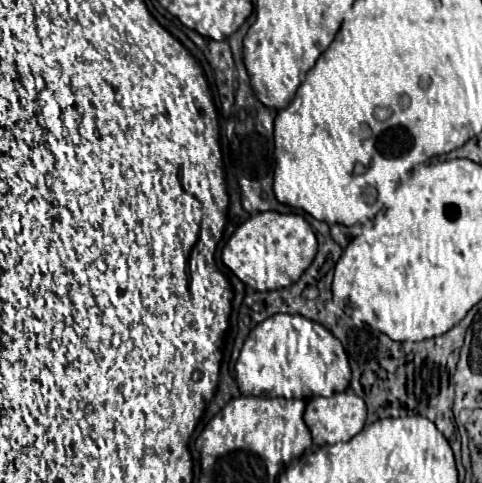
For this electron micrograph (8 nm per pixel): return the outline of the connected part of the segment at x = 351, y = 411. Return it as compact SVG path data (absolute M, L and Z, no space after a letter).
M352 389L330 398L312 398L304 412L316 446L347 442L364 428L366 418L366 404Z

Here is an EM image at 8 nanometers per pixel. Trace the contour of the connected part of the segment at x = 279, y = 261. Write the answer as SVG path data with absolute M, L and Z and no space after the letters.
M260 212L246 220L226 242L222 262L250 288L258 292L294 284L316 256L316 236L300 214Z

